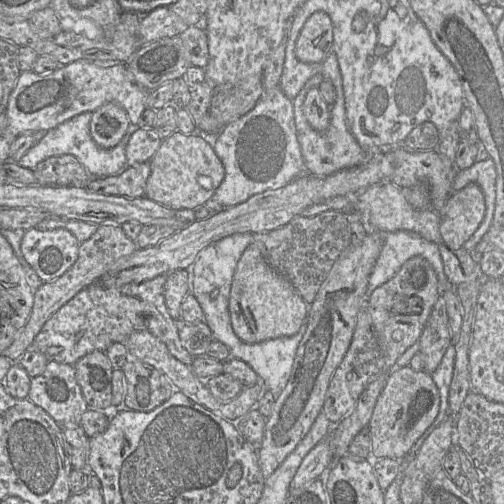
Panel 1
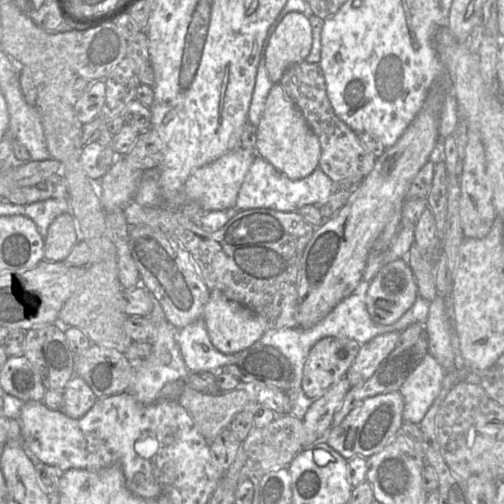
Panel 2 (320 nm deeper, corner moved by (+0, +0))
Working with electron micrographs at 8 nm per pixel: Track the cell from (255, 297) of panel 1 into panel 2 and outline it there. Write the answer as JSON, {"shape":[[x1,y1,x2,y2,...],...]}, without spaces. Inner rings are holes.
{"shape":[[211,290,203,318,213,346,224,354,236,354,259,341,267,331,265,322,248,307,229,300,219,290]]}

